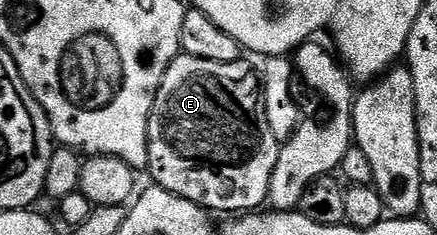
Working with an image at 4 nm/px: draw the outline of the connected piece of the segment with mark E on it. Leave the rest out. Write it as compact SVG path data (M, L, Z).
M181 53L166 69L148 122L147 170L152 171L151 182L155 186L186 197L186 201L194 201L209 213L252 213L268 203L270 181L281 146L266 121L257 68L252 68L247 58L219 63Z

